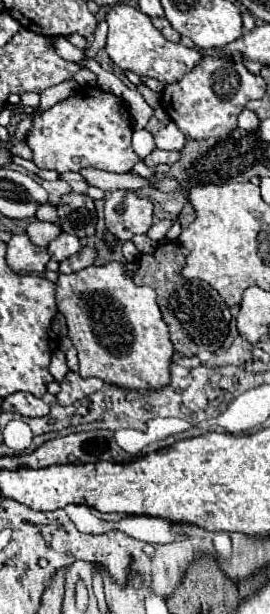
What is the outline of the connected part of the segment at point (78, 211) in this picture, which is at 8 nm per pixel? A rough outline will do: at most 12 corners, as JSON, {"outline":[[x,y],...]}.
{"outline":[[67,193],[57,211],[63,231],[95,235],[91,197]]}

